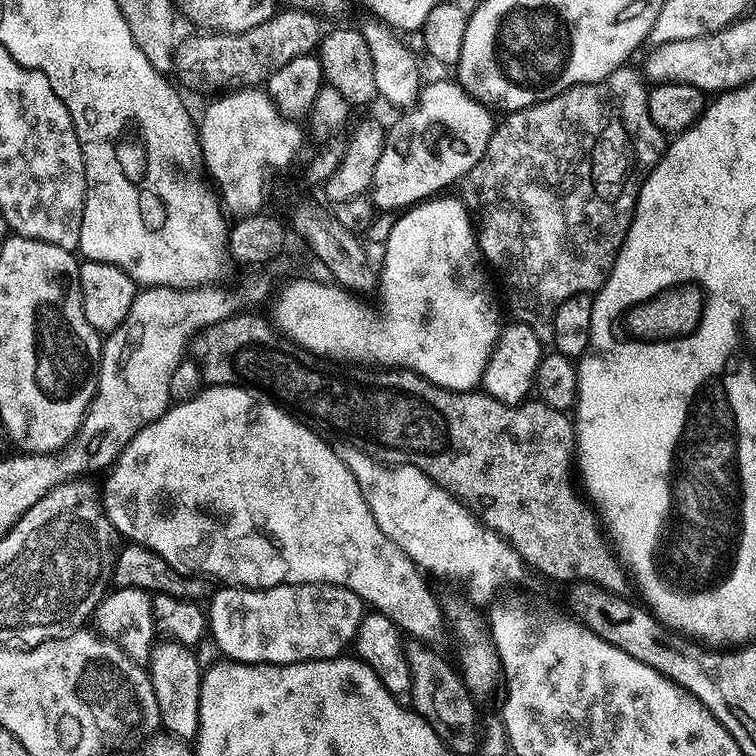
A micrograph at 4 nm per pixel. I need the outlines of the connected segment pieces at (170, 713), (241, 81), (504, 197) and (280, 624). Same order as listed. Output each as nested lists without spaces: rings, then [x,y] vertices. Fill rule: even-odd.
[[[175,638],[153,643],[152,655],[148,657],[146,665],[148,676],[154,686],[154,698],[158,702],[161,725],[171,735],[180,737],[181,740],[191,741],[195,737],[200,725],[200,678],[202,664],[196,661],[196,656],[191,647],[180,643]]]
[[[280,10],[262,26],[239,34],[217,32],[215,34],[196,34],[188,36],[176,45],[174,72],[180,75],[179,83],[193,88],[196,92],[227,94],[241,88],[254,88],[263,85],[286,62],[305,54],[312,54],[320,47],[321,21],[309,12],[299,10]]]
[[[621,66],[612,71],[607,80],[600,80],[597,84],[579,84],[573,88],[567,88],[562,94],[558,94],[549,100],[543,100],[541,104],[535,104],[529,108],[523,108],[517,112],[507,113],[503,117],[504,121],[497,123],[492,130],[492,137],[486,146],[486,154],[464,176],[459,185],[459,195],[464,201],[464,207],[468,209],[474,227],[478,233],[480,241],[481,257],[490,265],[491,271],[500,275],[500,280],[504,283],[504,292],[508,295],[508,308],[513,312],[515,319],[519,323],[530,326],[534,334],[538,334],[541,342],[551,341],[552,319],[562,302],[579,292],[595,294],[606,282],[618,254],[622,250],[622,242],[632,225],[632,212],[636,209],[636,199],[640,193],[640,188],[644,184],[644,179],[657,162],[664,157],[666,147],[665,133],[660,131],[658,126],[654,126],[654,118],[650,118],[648,109],[649,89],[644,88],[646,80],[639,71],[636,72],[632,66]]]
[[[283,584],[273,588],[224,586],[221,589],[221,592],[213,591],[211,593],[212,605],[207,605],[206,608],[206,624],[210,629],[210,636],[216,639],[217,646],[224,651],[223,655],[231,660],[239,660],[242,664],[297,664],[303,660],[332,660],[347,649],[344,648],[347,644],[349,647],[355,641],[360,620],[366,611],[366,605],[364,601],[358,598],[358,594],[354,594],[348,588],[343,588],[337,584]]]

